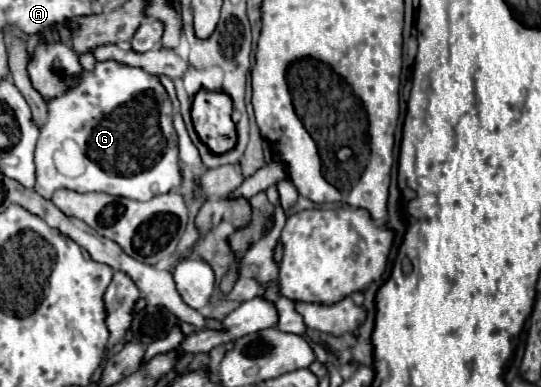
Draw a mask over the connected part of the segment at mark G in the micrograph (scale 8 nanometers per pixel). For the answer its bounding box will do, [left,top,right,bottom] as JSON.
[34,61,182,201]

